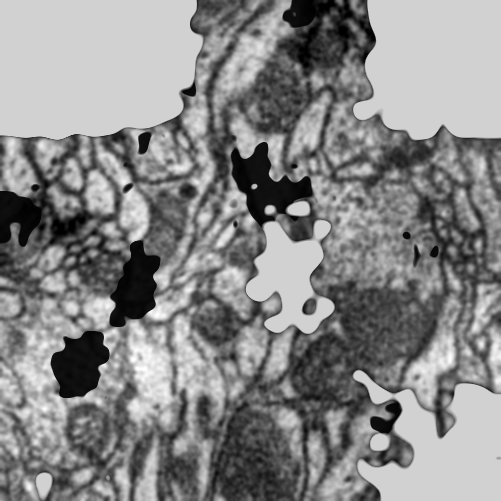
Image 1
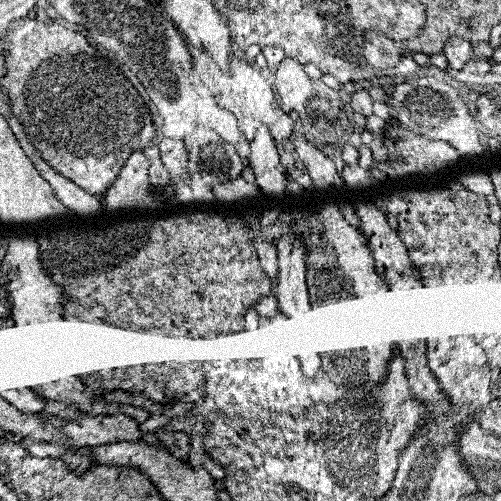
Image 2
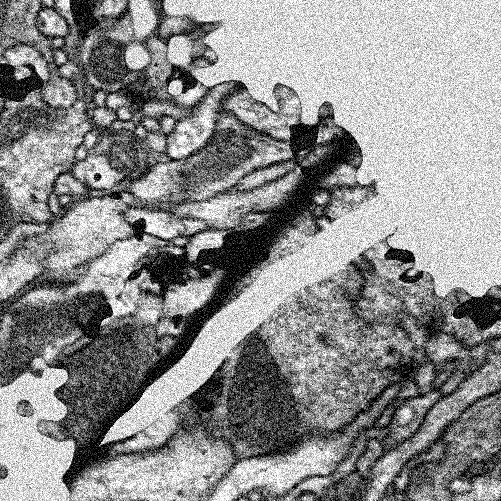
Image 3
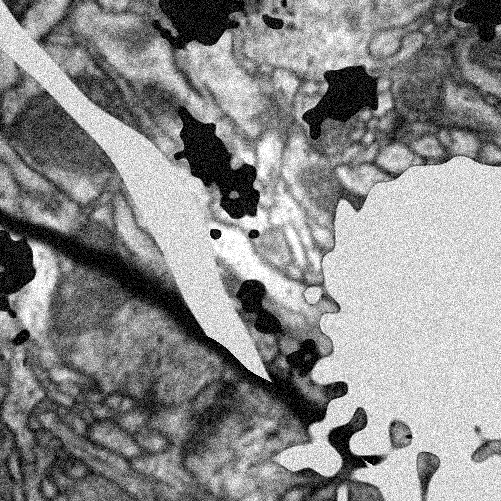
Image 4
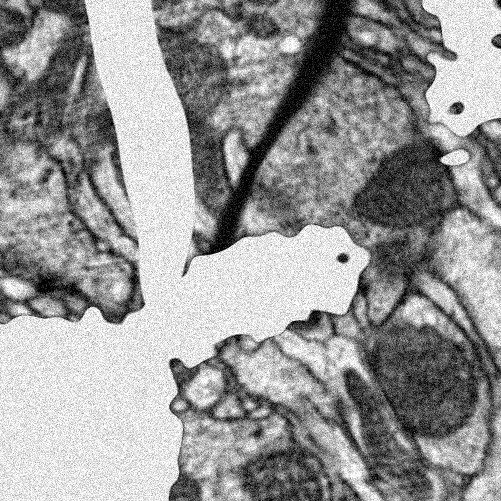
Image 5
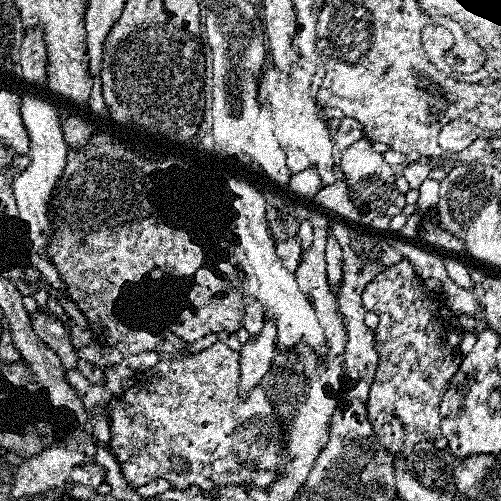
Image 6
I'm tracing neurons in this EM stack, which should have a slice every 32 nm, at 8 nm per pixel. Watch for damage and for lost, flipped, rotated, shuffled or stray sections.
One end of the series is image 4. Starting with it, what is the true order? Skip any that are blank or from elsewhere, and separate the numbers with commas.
4, 1, 6, 3, 5, 2

